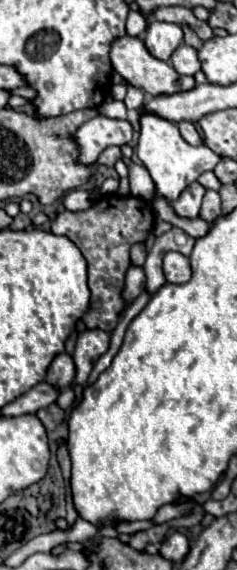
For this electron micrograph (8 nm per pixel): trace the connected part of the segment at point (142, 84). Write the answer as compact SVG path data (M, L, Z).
M124 35L122 39L116 39L112 43L112 51L110 51L110 59L112 59L112 67L116 73L120 73L122 79L126 79L128 85L136 87L136 89L142 89L144 93L150 93L150 95L172 95L172 93L180 93L180 91L190 91L192 87L196 87L196 81L194 77L180 77L174 67L166 61L160 61L156 57L152 57L148 53L148 49L144 47L142 39L138 37L128 37Z

